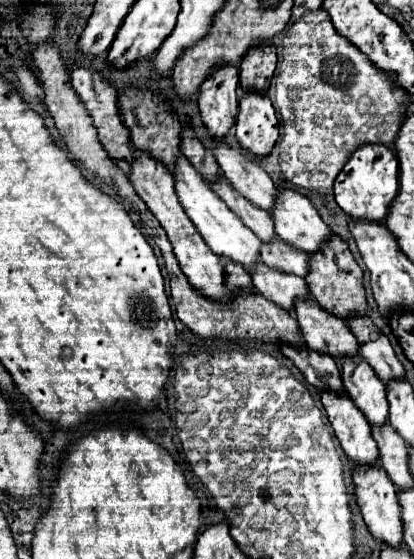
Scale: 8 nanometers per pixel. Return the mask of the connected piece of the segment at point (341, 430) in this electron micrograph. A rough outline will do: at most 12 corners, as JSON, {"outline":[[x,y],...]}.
{"outline":[[324,391],[322,405],[344,453],[378,463],[370,423],[346,393]]}

